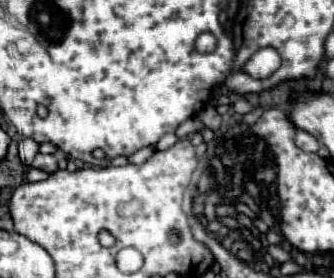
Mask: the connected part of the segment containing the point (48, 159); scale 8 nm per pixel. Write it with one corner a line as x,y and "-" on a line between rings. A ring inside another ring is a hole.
37,154
31,166
33,168
39,168
39,170
43,170
47,174
51,174
51,172
57,170
57,160
55,160
53,154

